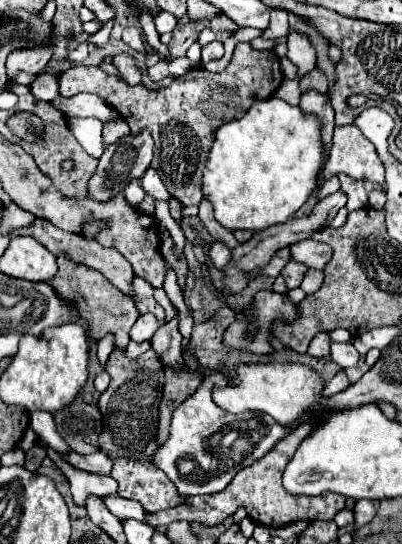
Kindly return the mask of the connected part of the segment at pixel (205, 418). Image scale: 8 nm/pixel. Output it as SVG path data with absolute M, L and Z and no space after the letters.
M204 370L201 387L173 411L169 439L159 445L157 453L151 459L157 469L165 471L165 475L181 495L223 491L241 469L261 459L267 451L273 449L279 439L289 433L289 429L293 429L293 425L279 427L269 415L263 413L245 411L241 415L233 415L217 407L211 399L211 391L215 385L225 383L225 377L219 377L219 373Z

